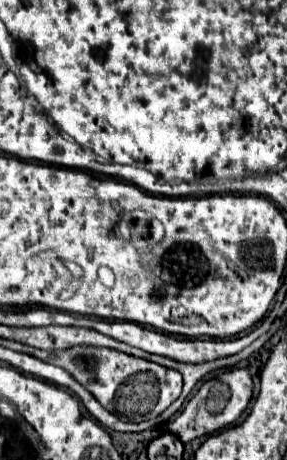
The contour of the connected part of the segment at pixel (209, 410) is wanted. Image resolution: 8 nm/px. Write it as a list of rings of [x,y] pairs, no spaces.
[[[233,369],[233,371],[225,371],[209,381],[205,381],[199,389],[199,393],[195,393],[191,397],[191,401],[185,405],[185,409],[167,425],[167,431],[177,435],[181,443],[189,443],[197,437],[203,435],[211,435],[227,425],[231,425],[233,421],[239,419],[239,415],[245,411],[245,407],[249,405],[253,395],[253,381],[249,377],[249,373],[245,369]]]

